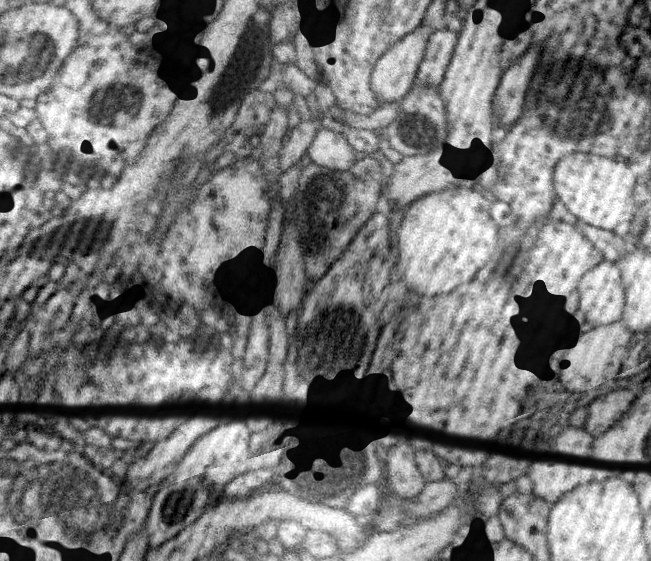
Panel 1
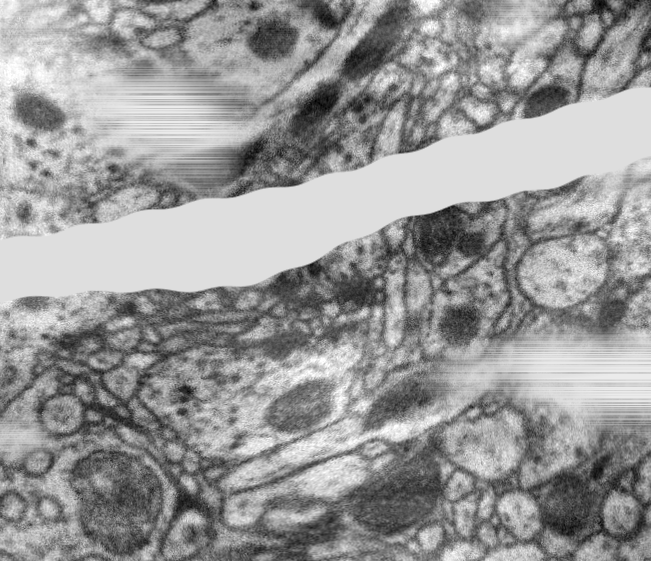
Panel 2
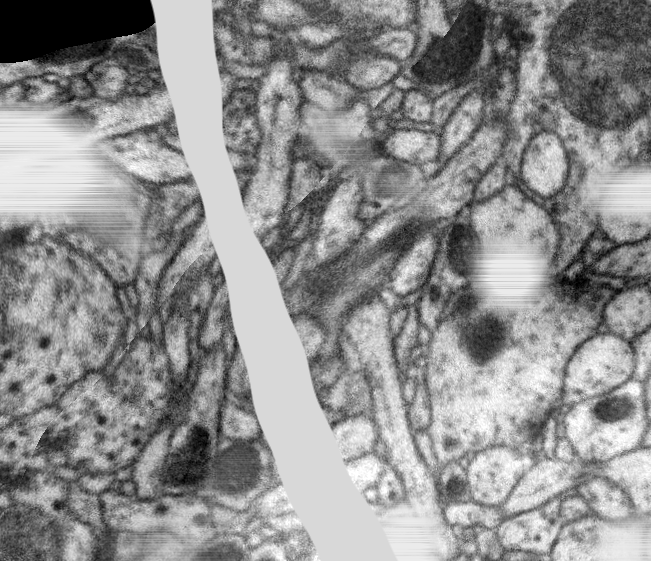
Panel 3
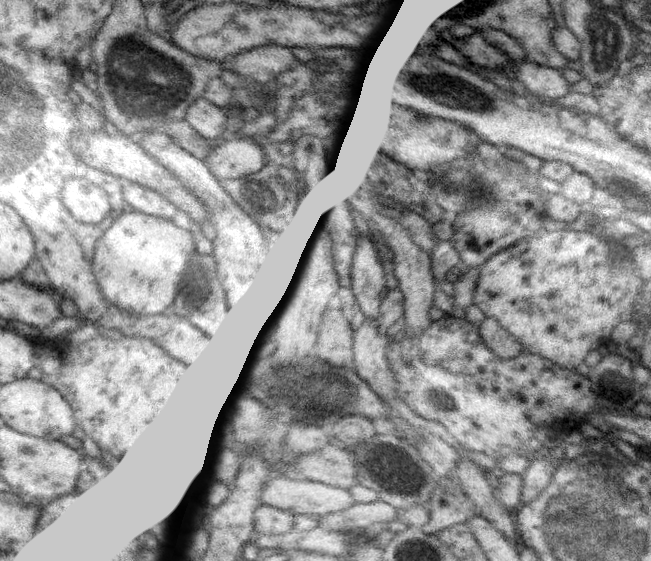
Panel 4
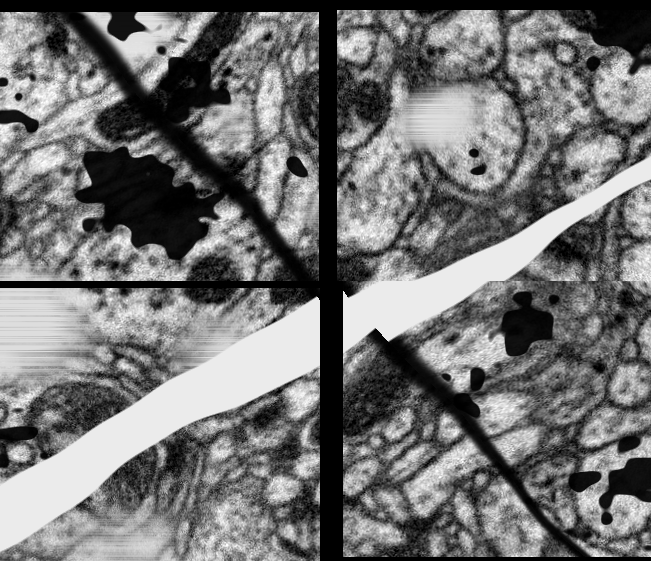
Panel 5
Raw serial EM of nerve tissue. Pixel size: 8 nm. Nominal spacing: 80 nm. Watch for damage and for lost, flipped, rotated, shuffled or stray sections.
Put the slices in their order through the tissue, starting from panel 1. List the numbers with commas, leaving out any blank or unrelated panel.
1, 2, 5, 4, 3

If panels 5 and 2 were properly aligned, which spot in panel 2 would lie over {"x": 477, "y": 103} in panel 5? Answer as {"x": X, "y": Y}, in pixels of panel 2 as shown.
{"x": 576, "y": 252}

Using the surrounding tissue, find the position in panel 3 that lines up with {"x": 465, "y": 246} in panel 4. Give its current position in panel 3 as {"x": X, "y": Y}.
{"x": 126, "y": 263}

